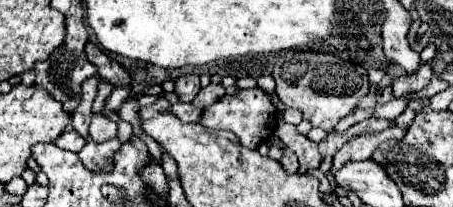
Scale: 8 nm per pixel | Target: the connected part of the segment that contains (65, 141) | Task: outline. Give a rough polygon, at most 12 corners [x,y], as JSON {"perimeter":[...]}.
{"perimeter":[[67,128],[55,146],[69,152],[79,152],[85,138],[73,128]]}

